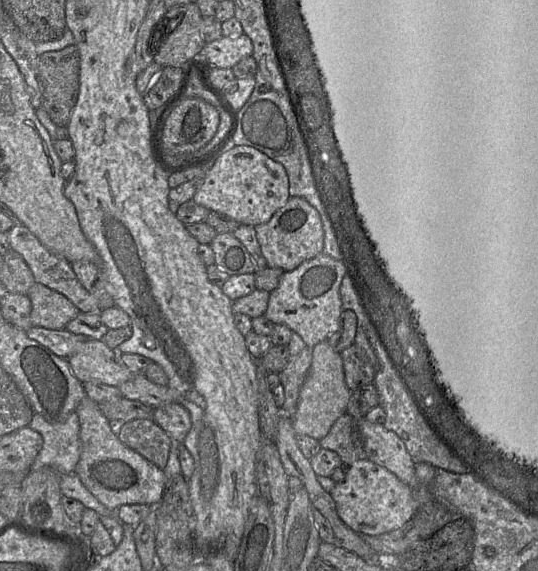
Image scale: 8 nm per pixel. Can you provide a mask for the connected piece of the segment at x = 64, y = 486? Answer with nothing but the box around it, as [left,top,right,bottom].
[28,410,117,518]

